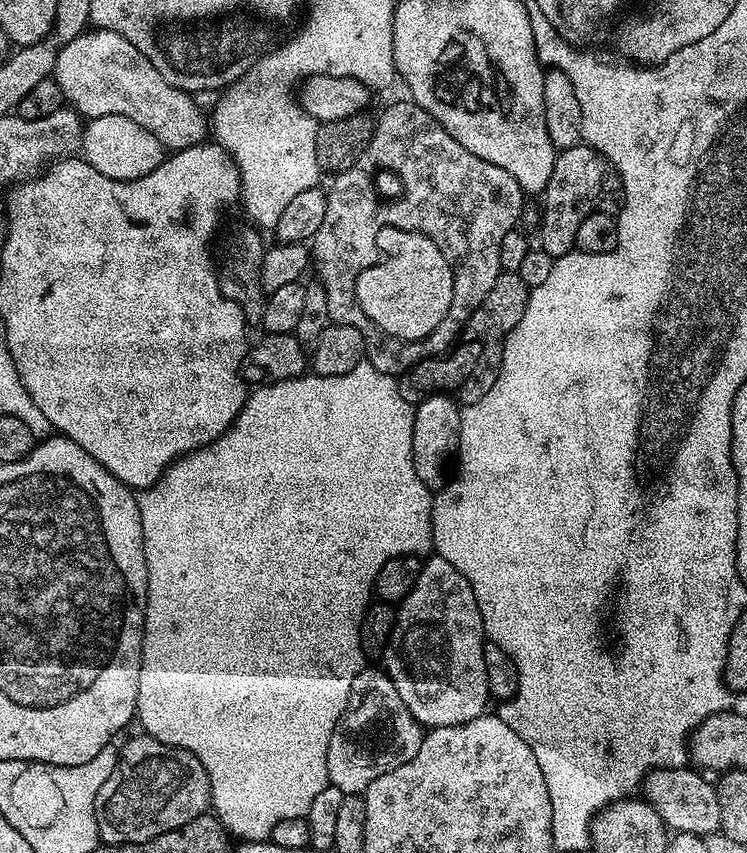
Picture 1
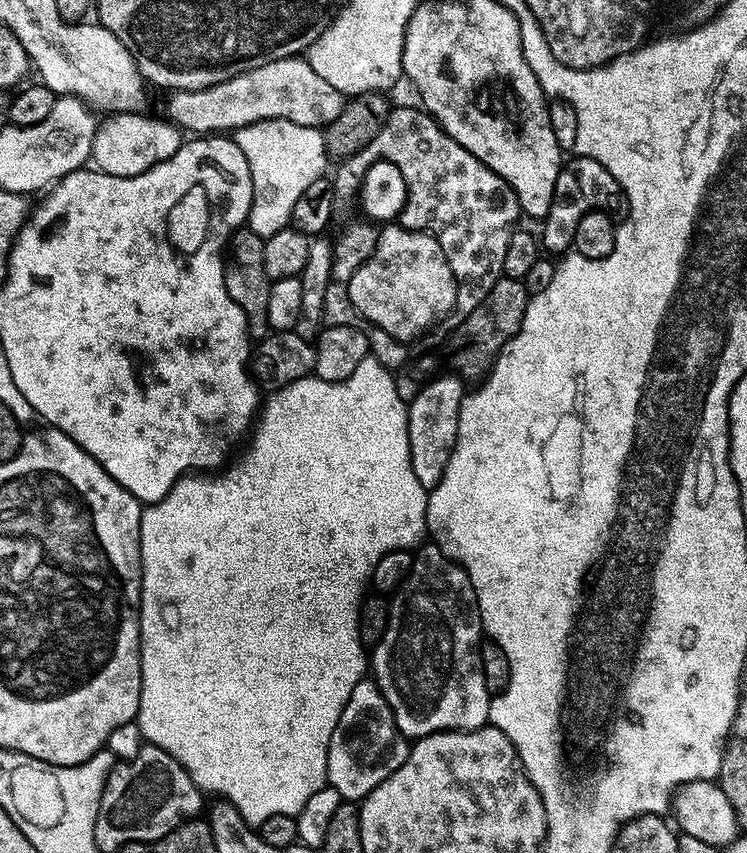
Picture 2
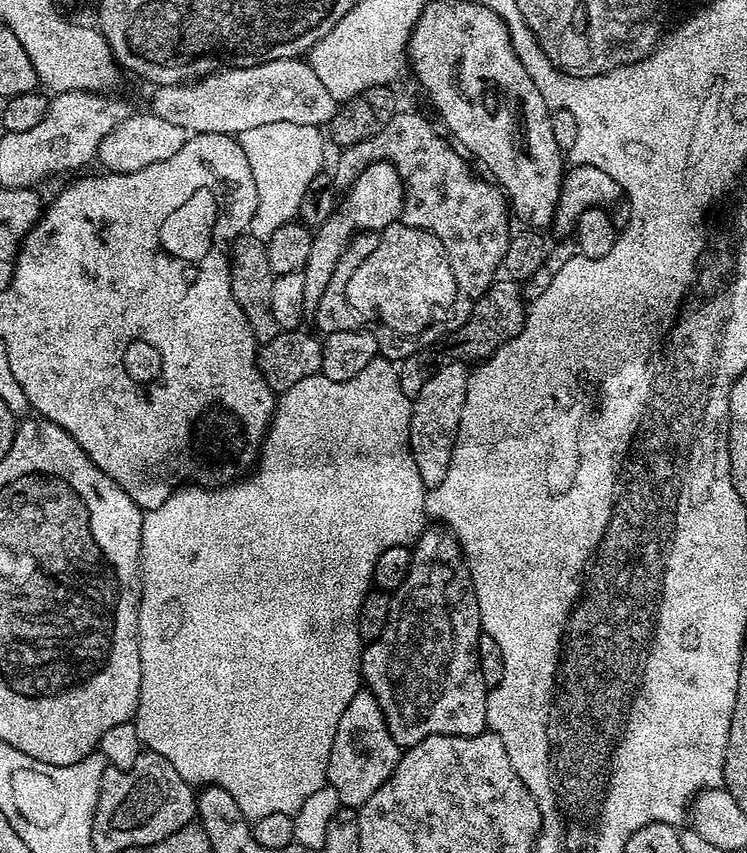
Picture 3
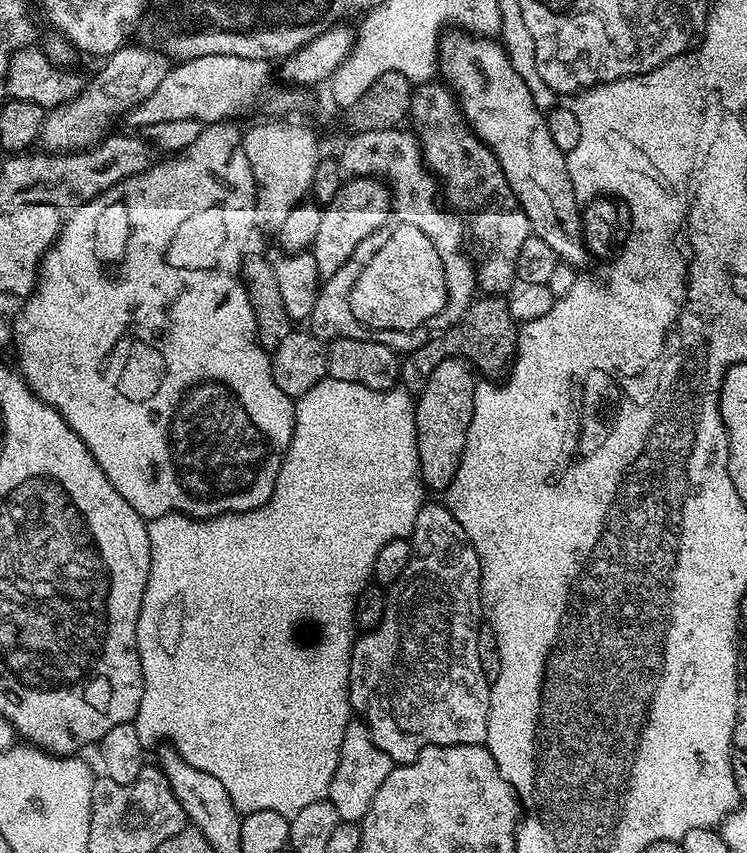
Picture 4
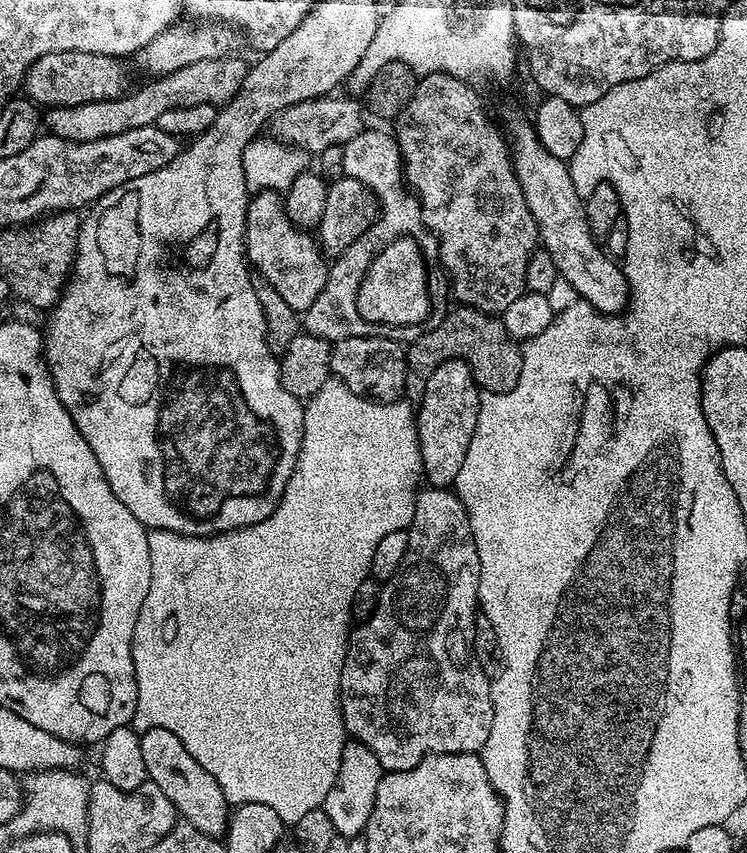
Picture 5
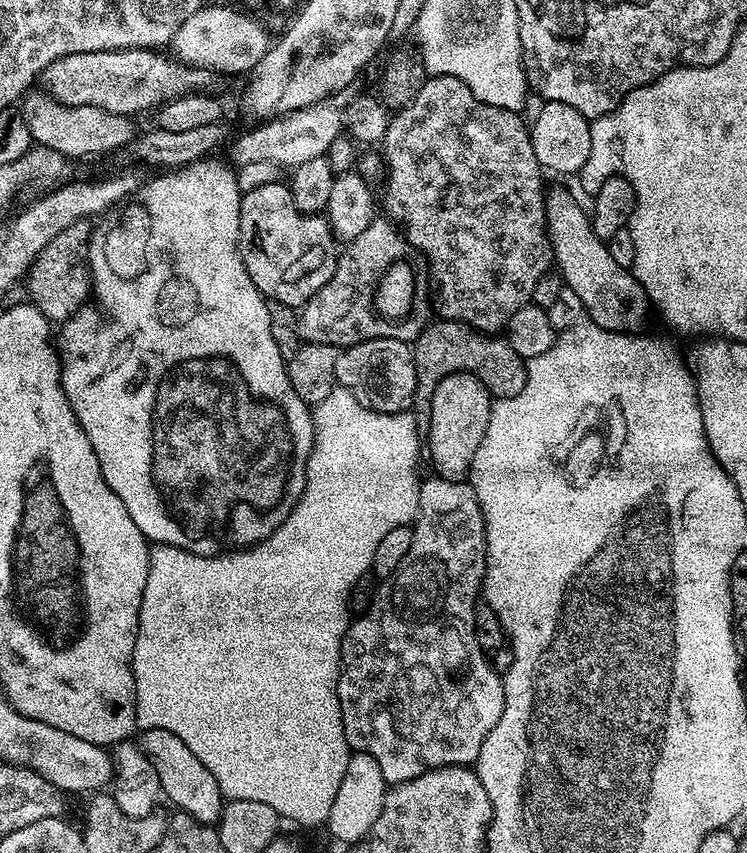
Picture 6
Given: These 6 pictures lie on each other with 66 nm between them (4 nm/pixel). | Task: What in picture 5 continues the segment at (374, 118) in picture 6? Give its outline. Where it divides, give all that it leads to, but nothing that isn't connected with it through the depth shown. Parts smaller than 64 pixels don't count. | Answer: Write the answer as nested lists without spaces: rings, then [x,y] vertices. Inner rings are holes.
[[[329,94],[321,96],[318,100],[303,100],[294,106],[290,106],[286,111],[281,112],[270,124],[271,135],[275,139],[308,154],[319,154],[326,150],[326,146],[339,144],[343,146],[350,142],[350,138],[358,138],[360,132],[365,131],[364,116],[365,109],[361,101],[356,98],[343,100],[340,94]]]

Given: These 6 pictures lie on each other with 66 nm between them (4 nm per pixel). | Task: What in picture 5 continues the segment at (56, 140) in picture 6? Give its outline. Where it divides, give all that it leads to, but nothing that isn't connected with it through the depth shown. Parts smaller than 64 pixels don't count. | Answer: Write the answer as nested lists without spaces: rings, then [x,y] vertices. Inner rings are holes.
[[[231,54],[220,60],[194,62],[193,65],[174,70],[168,76],[153,79],[145,88],[140,88],[137,92],[129,91],[115,100],[95,100],[73,108],[47,109],[42,116],[43,127],[58,138],[86,143],[108,135],[122,134],[126,130],[138,130],[138,126],[156,124],[162,114],[166,114],[171,108],[185,108],[195,104],[223,106],[236,97],[244,75],[248,73],[249,65],[235,58]]]

